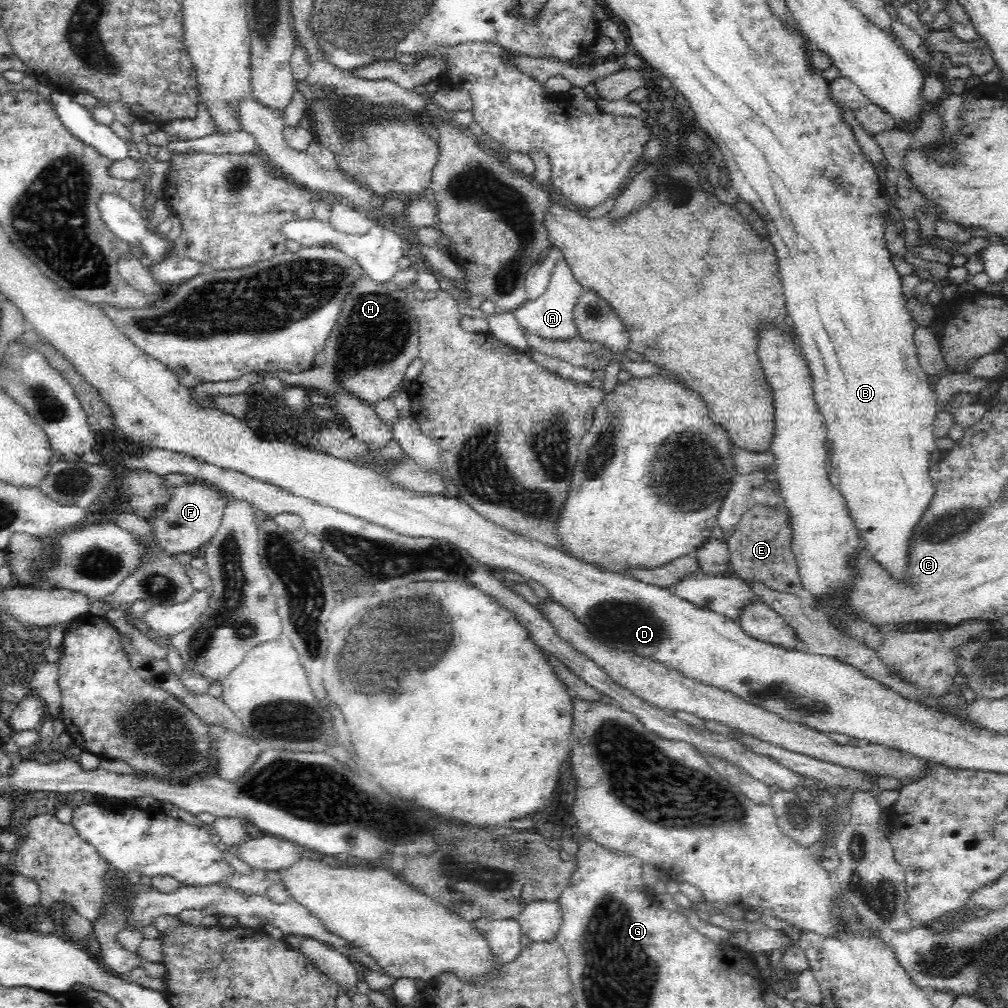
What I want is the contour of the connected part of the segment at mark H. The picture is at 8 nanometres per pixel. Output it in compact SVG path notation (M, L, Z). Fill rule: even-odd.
M362 269L354 276L342 304L338 308L335 325L327 337L325 347L326 364L322 369L313 368L302 373L286 373L278 371L277 376L284 385L289 387L312 387L320 394L328 396L333 392L335 385L340 385L372 405L380 398L391 398L405 379L405 371L411 361L418 358L419 354L419 321L416 317L416 306L409 303L404 291L395 288L391 283L378 284L374 282Z

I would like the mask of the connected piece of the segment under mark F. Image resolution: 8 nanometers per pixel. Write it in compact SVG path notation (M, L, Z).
M189 482L184 486L173 488L173 495L166 505L166 510L148 520L148 524L152 527L153 536L165 553L177 555L192 552L206 545L216 534L222 524L226 507L227 503L216 489L198 482Z

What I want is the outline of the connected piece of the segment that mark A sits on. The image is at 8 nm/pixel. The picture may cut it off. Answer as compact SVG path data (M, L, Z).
M563 259L557 262L557 266L554 266L552 271L548 288L542 293L542 296L536 300L525 302L514 311L516 321L526 334L538 336L543 340L558 340L559 342L566 342L572 338L581 338L582 340L582 333L574 321L576 298L582 293L580 283L576 281L570 267Z

